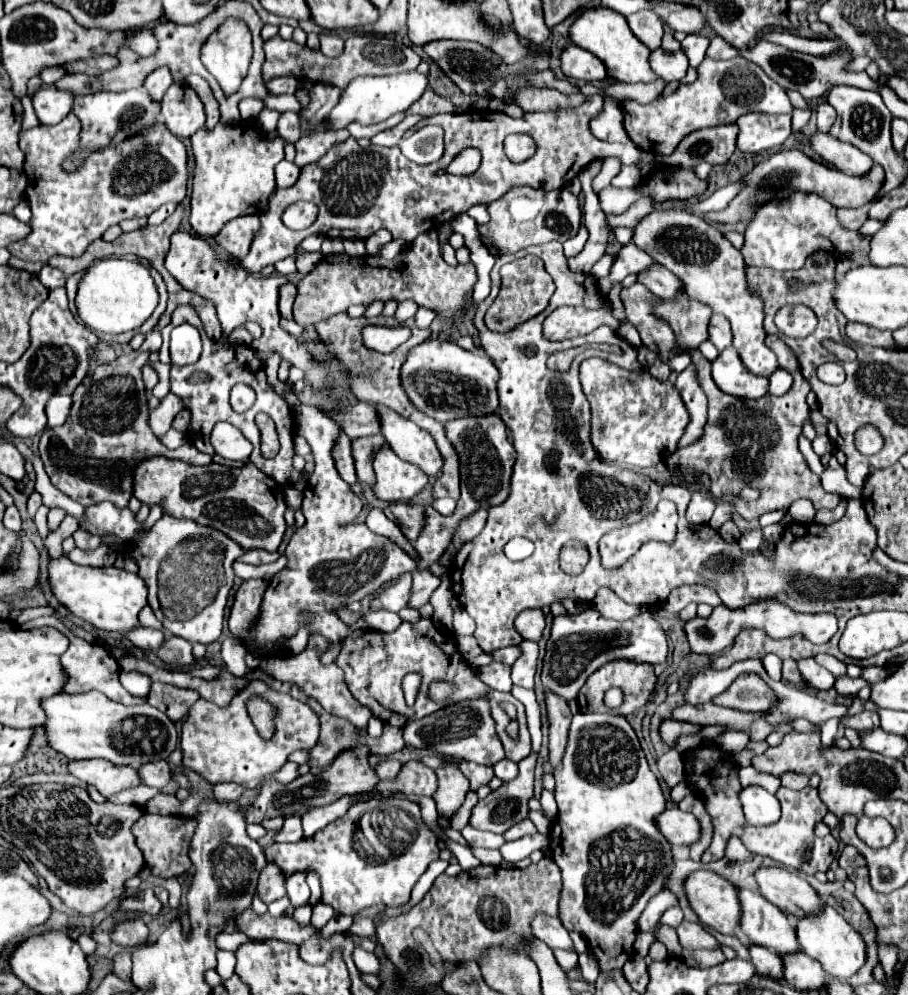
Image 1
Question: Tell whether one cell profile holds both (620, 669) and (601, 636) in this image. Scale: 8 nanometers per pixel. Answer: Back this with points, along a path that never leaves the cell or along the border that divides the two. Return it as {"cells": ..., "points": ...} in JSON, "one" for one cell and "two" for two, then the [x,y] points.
{"cells":"two","points":[[580,693],[586,680],[594,672],[597,672],[598,668],[612,660],[626,659],[633,660],[634,662],[647,662],[653,665]]}

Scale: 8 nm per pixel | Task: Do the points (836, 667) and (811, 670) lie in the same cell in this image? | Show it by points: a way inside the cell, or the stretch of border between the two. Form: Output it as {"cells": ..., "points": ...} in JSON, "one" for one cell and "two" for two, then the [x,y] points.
{"cells":"two","points":[[814,657],[816,662],[818,662],[821,666],[825,666],[825,668],[827,668],[827,670],[829,670],[831,674],[834,674],[836,678]]}

